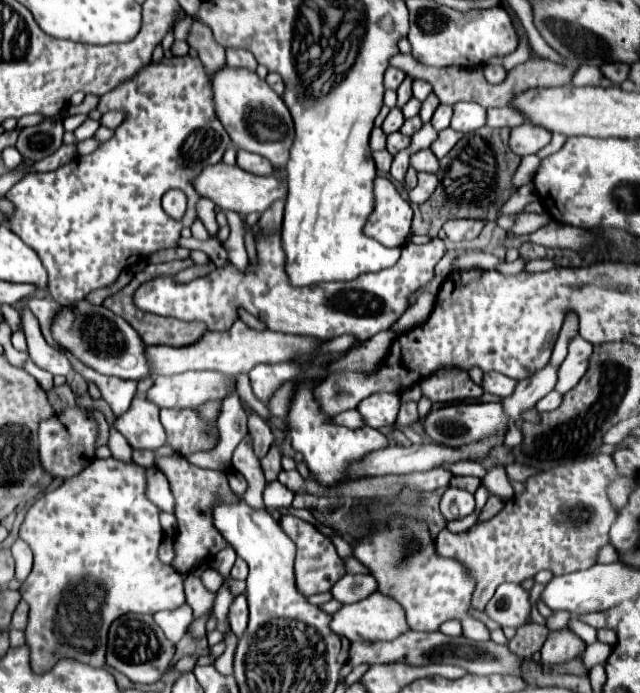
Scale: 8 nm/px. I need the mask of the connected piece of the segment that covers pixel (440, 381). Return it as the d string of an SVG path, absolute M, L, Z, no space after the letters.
M460 369L430 375L430 379L426 377L426 381L422 381L420 387L422 397L428 397L432 403L452 403L482 397L482 389Z

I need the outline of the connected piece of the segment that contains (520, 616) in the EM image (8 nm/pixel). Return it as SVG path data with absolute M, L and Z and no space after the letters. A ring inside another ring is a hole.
M502 583L490 599L486 613L502 627L520 627L530 615L528 591L516 583Z

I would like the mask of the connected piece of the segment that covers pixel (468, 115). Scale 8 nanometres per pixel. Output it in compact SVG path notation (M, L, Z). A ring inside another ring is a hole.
M460 101L454 105L454 117L450 127L460 133L470 133L474 129L480 129L486 123L486 109L478 103L466 103Z

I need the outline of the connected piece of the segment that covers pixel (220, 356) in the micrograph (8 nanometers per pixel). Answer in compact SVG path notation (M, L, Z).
M237 319L230 331L226 333L206 333L196 345L188 347L166 347L156 345L148 347L146 355L152 363L152 375L176 375L186 371L218 371L230 377L240 373L248 373L258 363L280 363L292 361L302 353L312 353L322 341L314 337L298 337L298 335L284 335L274 331L256 331L248 327L244 321Z

